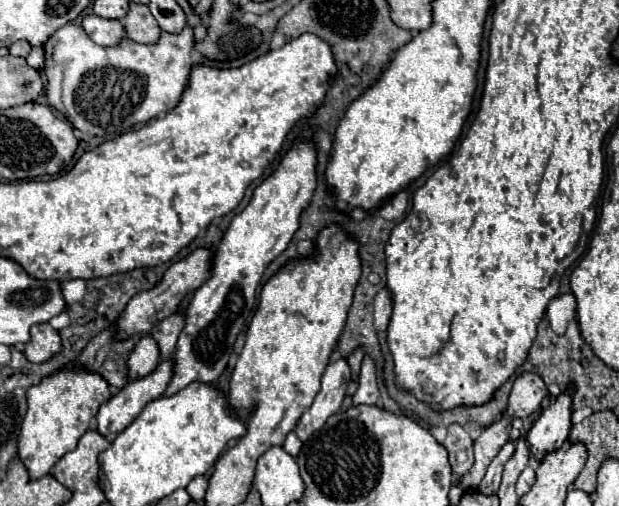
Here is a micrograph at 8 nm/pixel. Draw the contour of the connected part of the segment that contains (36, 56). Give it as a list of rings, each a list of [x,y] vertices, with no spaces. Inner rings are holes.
[[[41,46],[33,48],[25,60],[27,60],[27,64],[29,64],[29,66],[33,66],[33,68],[41,70],[41,68],[45,66],[45,52],[43,52],[43,48],[41,48]]]

